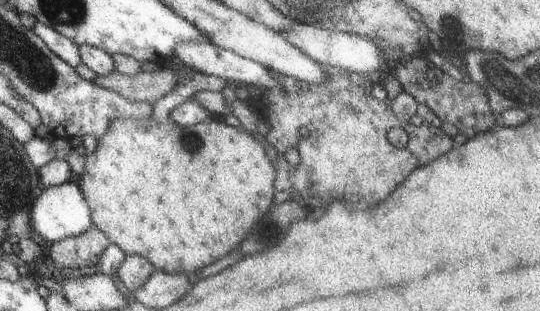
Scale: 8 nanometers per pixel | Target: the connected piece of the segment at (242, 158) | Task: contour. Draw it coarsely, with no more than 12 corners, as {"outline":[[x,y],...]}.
{"outline":[[223,118],[115,120],[79,180],[159,272],[273,208],[265,140]]}

